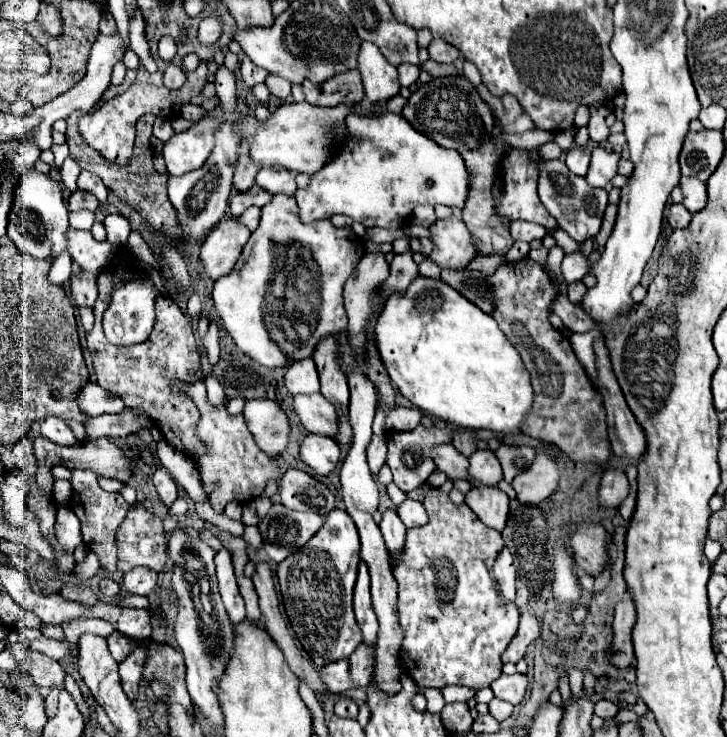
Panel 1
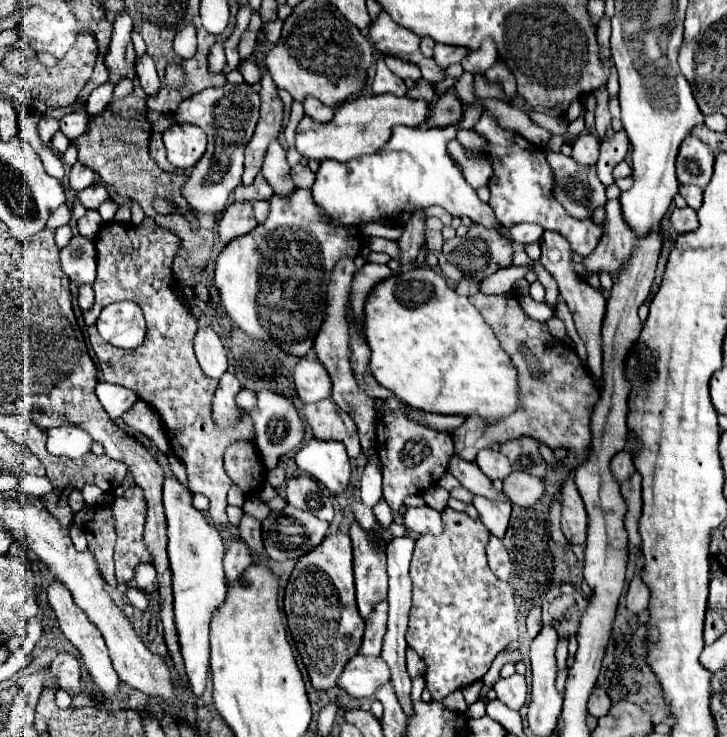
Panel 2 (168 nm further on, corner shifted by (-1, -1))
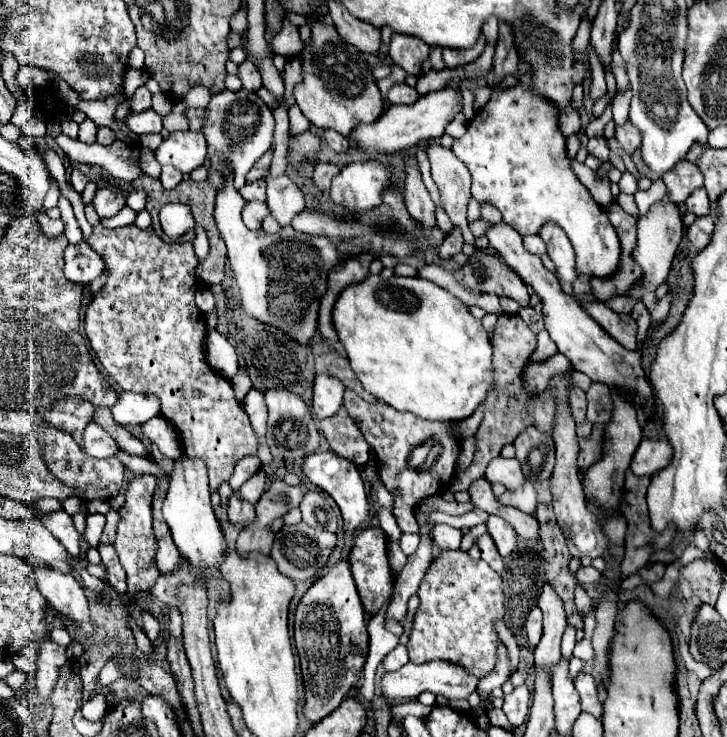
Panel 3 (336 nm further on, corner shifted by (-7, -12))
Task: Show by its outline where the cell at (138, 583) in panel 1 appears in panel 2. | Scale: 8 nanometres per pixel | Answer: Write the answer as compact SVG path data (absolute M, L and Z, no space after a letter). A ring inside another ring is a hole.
M150 563L138 565L136 575L134 575L134 585L140 591L144 591L144 593L156 591L158 589L158 583L156 583L156 569L154 569L154 565L150 565Z

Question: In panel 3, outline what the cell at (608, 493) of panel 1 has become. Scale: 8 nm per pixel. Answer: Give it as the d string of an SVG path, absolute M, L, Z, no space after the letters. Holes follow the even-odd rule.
M642 438L634 458L632 458L632 472L636 476L644 476L646 472L658 472L666 468L672 460L672 446L664 438Z

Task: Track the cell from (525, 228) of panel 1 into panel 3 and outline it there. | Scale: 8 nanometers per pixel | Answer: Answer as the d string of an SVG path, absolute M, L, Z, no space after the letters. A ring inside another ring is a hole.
M524 236L524 246L526 250L530 250L532 254L538 254L538 256L544 256L546 254L546 244L542 242L540 236Z

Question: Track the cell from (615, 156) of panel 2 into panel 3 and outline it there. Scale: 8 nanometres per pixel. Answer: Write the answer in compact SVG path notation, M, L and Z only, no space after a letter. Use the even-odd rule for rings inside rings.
M626 120L622 126L616 126L616 138L626 154L632 154L640 146L640 130L630 120Z

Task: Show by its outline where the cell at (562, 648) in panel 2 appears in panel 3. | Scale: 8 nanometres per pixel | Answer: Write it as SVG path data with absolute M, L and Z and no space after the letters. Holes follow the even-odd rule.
M568 624L566 630L564 630L564 634L562 634L562 656L572 658L574 644L576 644L576 640L574 640L574 628Z

